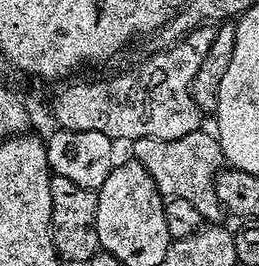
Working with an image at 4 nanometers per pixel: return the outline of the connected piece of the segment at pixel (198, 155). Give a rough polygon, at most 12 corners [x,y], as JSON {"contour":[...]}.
{"contour":[[142,137],[132,157],[163,198],[185,199],[207,222],[223,220],[214,181],[217,140]]}

